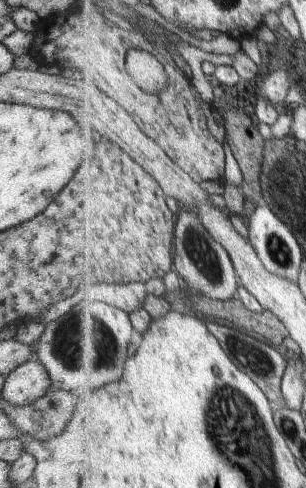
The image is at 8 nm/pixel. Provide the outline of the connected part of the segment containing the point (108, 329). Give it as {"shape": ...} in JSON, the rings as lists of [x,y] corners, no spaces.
{"shape":[[[107,302],[75,304],[66,314],[45,326],[33,359],[44,366],[54,388],[64,392],[76,388],[100,388],[120,380],[128,358],[128,346],[137,339],[133,325],[134,319],[130,320],[125,310]]]}

